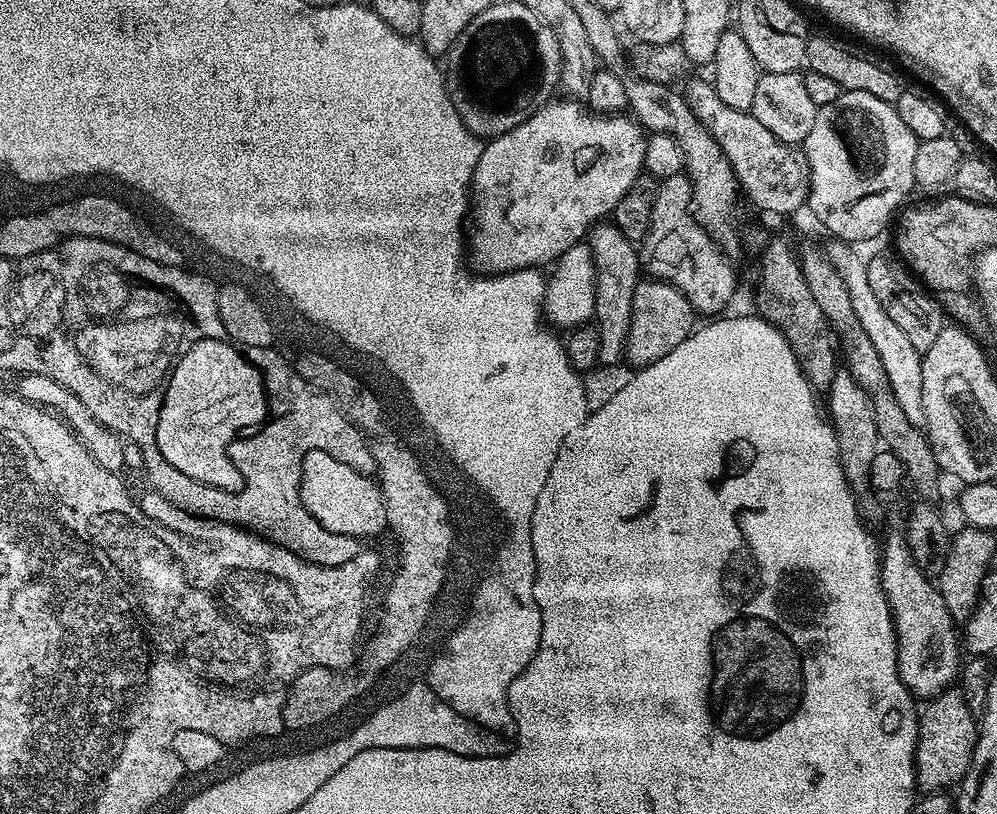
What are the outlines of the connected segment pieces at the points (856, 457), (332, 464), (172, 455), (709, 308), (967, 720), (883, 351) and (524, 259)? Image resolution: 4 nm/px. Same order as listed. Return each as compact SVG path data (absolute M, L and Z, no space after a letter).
M847 370L833 372L832 381L826 390L826 396L828 396L826 412L830 417L832 427L836 430L840 450L840 465L844 467L848 483L853 486L867 485L872 475L872 463L878 451L878 437L872 410L872 399L867 390Z
M310 450L302 464L301 502L310 510L310 514L326 530L336 536L376 536L388 528L384 494L380 485L371 475L346 466L346 462L338 462L338 458L330 458L326 450Z
M170 372L154 434L166 462L211 488L226 493L241 492L245 479L228 456L231 443L212 440L212 416L244 416L244 392L268 392L266 381L259 376L175 376Z
M684 172L674 174L670 178L659 181L655 189L654 210L652 211L652 223L646 229L648 237L642 244L642 268L649 277L657 280L667 280L680 288L690 302L690 306L697 313L705 312L708 318L723 313L728 300L736 296L736 268L728 261L729 253L719 247L712 238L711 232L696 220L696 214L692 206L692 179Z
M953 686L931 697L920 712L920 729L916 743L916 783L924 794L952 790L963 780L972 761L978 720L972 716L968 700Z
M832 242L832 245L827 245L826 251L834 270L842 274L842 282L850 292L850 298L854 302L854 314L858 314L858 322L862 322L866 338L870 338L870 342L874 342L874 350L878 350L882 370L886 370L888 385L898 401L898 406L902 406L902 412L906 414L906 418L910 418L915 428L923 429L926 414L922 410L922 353L914 350L910 338L906 338L906 333L890 319L890 314L882 310L874 289L870 287L870 278L866 278L868 265L865 257L860 257L852 248L855 247L844 242Z
M572 98L553 99L551 102L540 105L540 109L532 116L528 116L514 130L501 136L493 136L481 147L478 166L472 175L470 189L470 224L476 229L470 232L470 260L477 264L479 271L484 274L499 274L510 272L514 268L539 269L540 264L551 265L570 246L581 243L591 233L597 224L615 213L618 202L634 186L634 182L645 171L644 155L646 154L646 132L628 114L597 114L595 111L583 112L577 101Z

